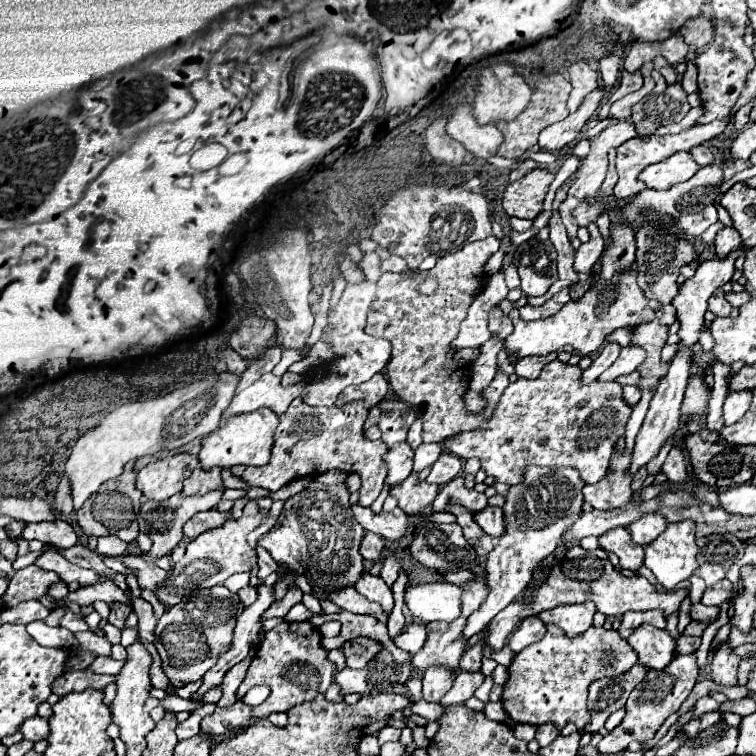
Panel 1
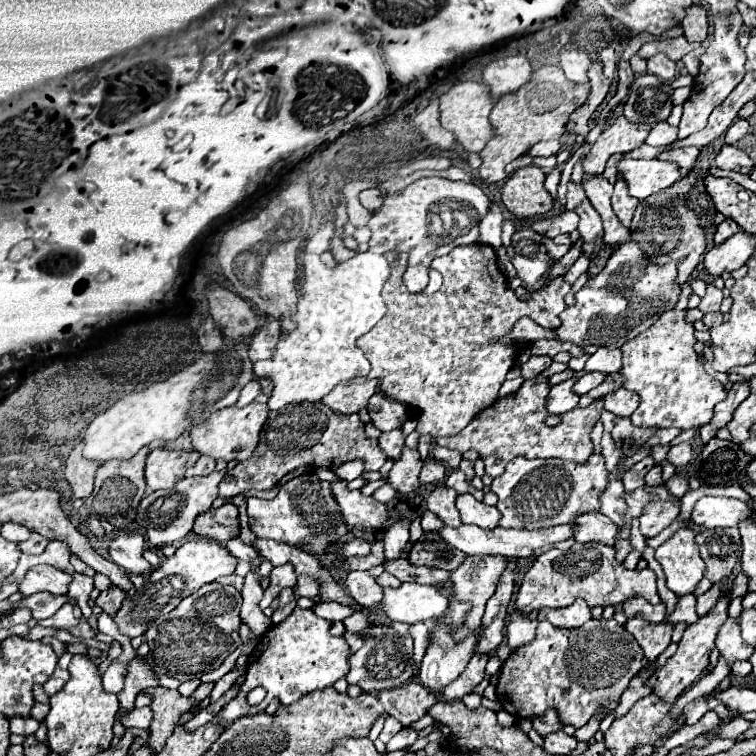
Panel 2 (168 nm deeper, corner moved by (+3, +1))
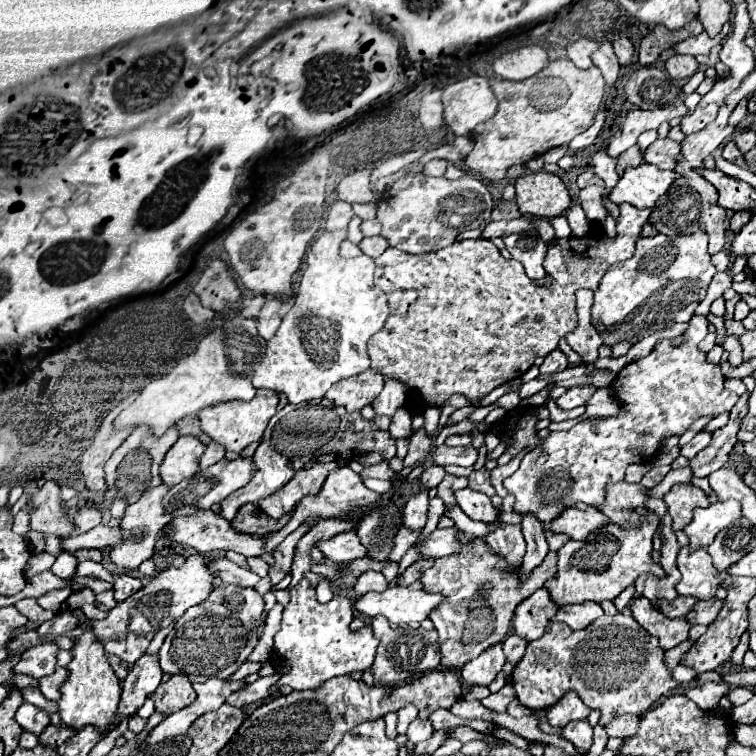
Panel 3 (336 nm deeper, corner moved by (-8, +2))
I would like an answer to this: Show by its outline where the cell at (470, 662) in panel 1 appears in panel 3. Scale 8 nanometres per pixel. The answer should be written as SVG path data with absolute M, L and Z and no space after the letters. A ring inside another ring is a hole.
M526 514L522 518L522 532L528 544L528 550L524 554L524 562L522 562L522 574L526 576L534 566L538 566L544 556L548 554L548 542L546 542L546 530L544 524L540 524L534 514Z

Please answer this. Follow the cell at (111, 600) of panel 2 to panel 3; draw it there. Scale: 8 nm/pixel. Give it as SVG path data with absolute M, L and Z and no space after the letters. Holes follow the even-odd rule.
M126 574L114 576L114 598L116 598L116 602L126 600L128 596L132 596L140 588L142 588L142 580L138 580L138 578L132 578Z

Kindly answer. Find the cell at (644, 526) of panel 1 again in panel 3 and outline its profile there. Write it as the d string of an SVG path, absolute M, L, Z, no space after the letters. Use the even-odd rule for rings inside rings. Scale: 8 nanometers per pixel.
M676 484L672 490L664 496L664 502L668 504L668 514L674 518L672 528L682 530L692 520L694 508L708 508L710 500L704 490L692 484Z

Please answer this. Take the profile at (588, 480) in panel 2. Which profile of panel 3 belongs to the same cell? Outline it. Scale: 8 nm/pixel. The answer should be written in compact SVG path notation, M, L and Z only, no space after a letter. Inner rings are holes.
M692 316L690 328L684 332L686 342L682 346L674 348L670 340L660 340L646 358L624 366L622 372L616 374L612 382L612 396L620 404L618 416L580 420L568 432L550 432L538 448L530 450L522 458L520 468L504 480L506 490L516 496L514 510L520 514L532 512L540 522L548 524L552 522L552 518L556 518L556 514L560 514L560 510L564 510L564 506L572 506L572 502L584 502L588 506L604 504L604 486L608 482L624 480L626 466L650 462L650 458L660 452L670 436L682 436L686 428L700 416L718 416L730 412L738 396L724 388L724 376L720 372L720 366L710 364L706 360L706 354L698 350L700 340L708 334L708 324L710 322L704 316Z

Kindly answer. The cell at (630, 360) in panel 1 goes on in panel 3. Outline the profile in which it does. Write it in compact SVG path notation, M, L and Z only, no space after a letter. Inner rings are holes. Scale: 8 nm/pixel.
M594 386L568 388L560 398L556 398L556 406L558 406L560 410L572 410L572 408L576 408L576 406L582 406L594 392L596 392Z

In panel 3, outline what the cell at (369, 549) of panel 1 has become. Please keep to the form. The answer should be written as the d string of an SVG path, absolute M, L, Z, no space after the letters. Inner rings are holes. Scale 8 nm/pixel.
M354 530L336 534L328 540L320 540L316 542L316 546L324 554L324 558L330 558L334 562L350 562L350 560L366 556L366 550L360 544L360 538L356 538Z

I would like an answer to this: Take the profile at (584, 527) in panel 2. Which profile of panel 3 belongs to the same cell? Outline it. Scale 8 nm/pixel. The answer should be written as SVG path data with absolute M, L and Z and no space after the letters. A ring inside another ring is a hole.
M576 504L576 506L564 508L552 520L552 524L548 524L548 530L566 534L572 540L584 540L592 530L604 526L604 522L608 522L608 518L604 518L604 514L600 514L596 508Z

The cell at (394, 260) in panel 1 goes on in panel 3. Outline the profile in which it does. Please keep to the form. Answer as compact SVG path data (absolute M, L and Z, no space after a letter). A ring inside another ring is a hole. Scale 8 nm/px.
M346 230L322 232L322 234L314 240L314 244L310 246L308 256L306 256L306 270L302 272L300 286L298 286L298 292L296 292L296 296L294 296L294 304L292 304L292 308L282 316L282 322L280 322L280 326L278 326L274 338L268 340L268 348L266 348L264 360L262 360L262 362L256 366L256 370L254 370L254 376L252 376L254 388L270 388L270 390L276 390L276 392L284 392L290 404L300 404L300 402L314 400L314 398L324 398L324 394L326 394L338 380L350 378L350 376L360 374L360 372L364 372L364 370L370 368L370 358L368 358L368 352L366 352L366 342L368 342L368 338L370 338L374 332L378 332L378 330L384 326L384 322L386 322L386 318L388 318L388 304L386 304L386 296L382 294L382 290L378 290L378 288L374 286L374 268L376 268L376 266L374 266L374 260L372 260L372 258L368 258L368 256L364 256L364 254L362 254L360 258L352 258L352 260L340 258L340 252L338 252L338 250L340 250L340 244L342 244L344 240L346 240Z

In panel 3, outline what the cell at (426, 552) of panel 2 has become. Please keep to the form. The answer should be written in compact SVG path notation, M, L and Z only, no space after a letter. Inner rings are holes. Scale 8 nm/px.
M418 560L414 562L410 568L406 568L406 572L402 572L402 576L398 578L400 586L410 586L416 580L420 580L420 576L434 564L434 560Z

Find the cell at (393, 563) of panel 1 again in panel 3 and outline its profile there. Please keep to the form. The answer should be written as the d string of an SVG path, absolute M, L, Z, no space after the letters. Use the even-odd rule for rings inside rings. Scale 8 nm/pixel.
M422 490L414 496L410 496L406 508L404 508L404 526L408 528L424 528L426 524L426 512L428 512L428 492Z

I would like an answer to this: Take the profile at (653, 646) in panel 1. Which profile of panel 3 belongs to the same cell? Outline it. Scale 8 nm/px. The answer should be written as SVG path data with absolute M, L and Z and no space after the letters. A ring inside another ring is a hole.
M638 596L632 600L630 604L632 616L636 618L636 622L652 636L656 636L660 640L660 648L662 650L670 650L674 646L678 646L680 642L684 642L688 638L688 630L690 626L684 622L684 618L676 618L670 620L666 618L656 606L652 606L652 602L644 596Z

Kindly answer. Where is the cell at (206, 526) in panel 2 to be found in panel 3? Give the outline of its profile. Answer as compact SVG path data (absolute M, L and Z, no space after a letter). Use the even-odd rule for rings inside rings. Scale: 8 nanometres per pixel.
M244 504L244 508L232 520L232 528L250 536L266 536L280 530L288 520L290 514L286 514L280 520L272 520L256 504Z

